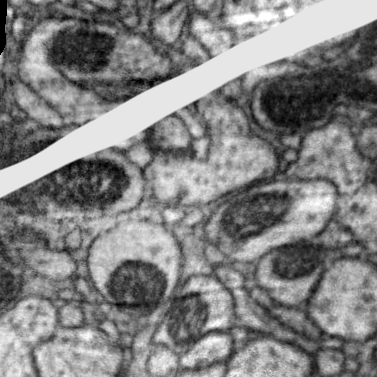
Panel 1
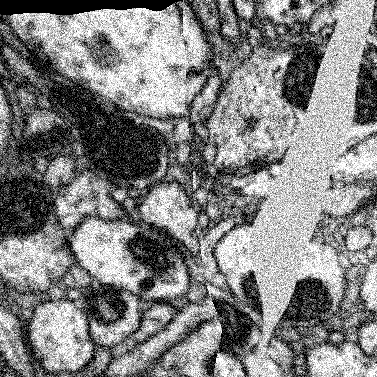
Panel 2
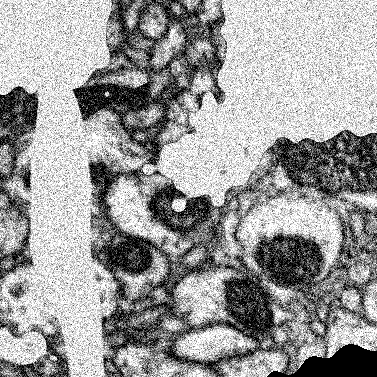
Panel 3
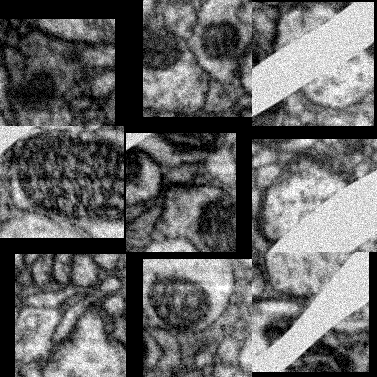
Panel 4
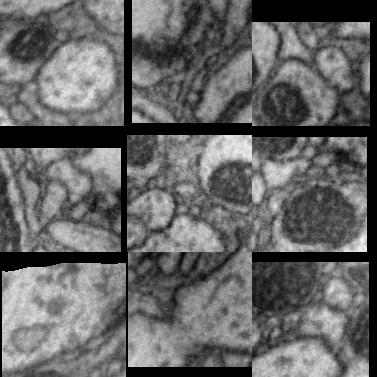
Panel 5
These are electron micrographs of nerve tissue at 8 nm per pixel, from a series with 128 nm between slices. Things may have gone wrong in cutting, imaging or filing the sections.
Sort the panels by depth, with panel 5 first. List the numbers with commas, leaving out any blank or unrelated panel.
5, 2, 1, 3, 4

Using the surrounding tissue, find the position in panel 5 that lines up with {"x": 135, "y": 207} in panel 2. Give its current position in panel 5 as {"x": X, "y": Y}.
{"x": 260, "y": 328}

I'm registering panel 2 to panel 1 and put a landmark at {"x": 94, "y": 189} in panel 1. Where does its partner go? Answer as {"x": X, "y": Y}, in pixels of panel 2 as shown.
{"x": 355, "y": 211}

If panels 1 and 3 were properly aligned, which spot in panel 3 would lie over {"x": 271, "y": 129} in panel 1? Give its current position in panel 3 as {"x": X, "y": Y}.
{"x": 146, "y": 115}

